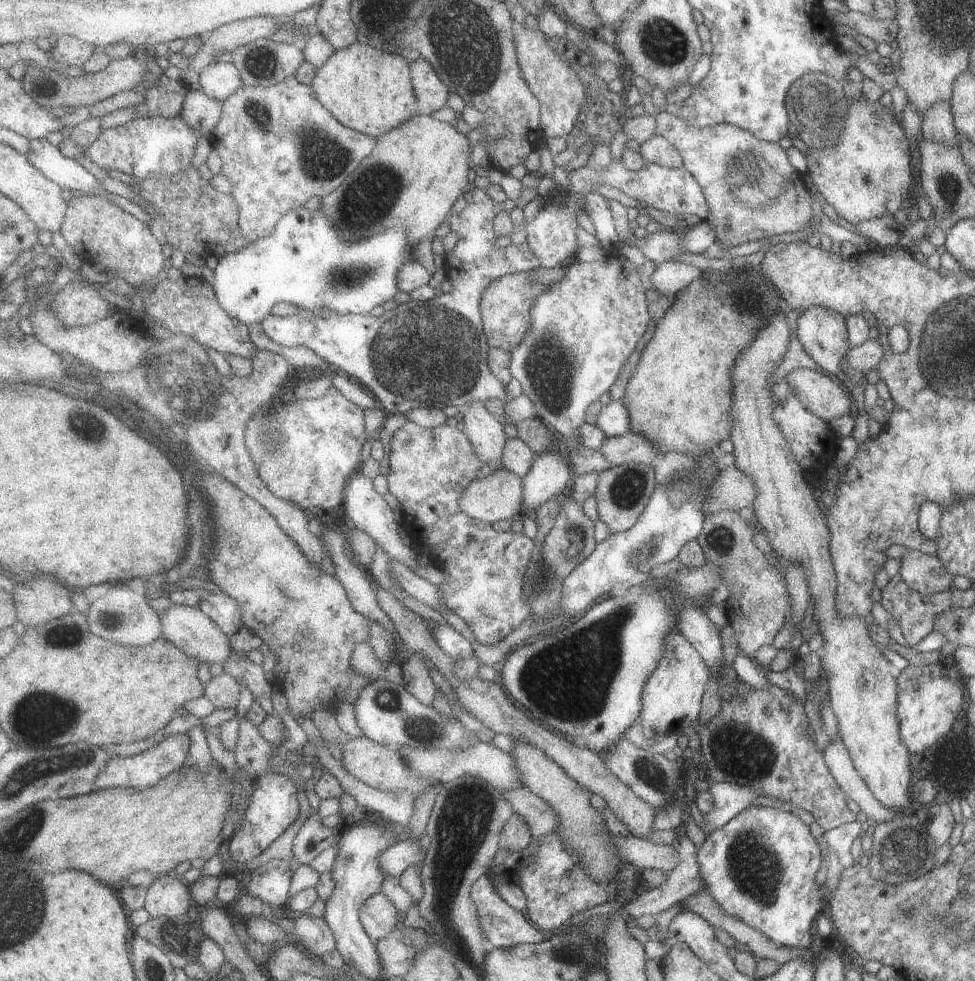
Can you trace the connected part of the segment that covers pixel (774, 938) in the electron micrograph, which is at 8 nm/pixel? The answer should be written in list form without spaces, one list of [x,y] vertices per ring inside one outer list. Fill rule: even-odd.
[[[748,805],[721,828],[705,835],[701,846],[696,847],[699,876],[721,910],[735,919],[739,918],[773,944],[787,948],[812,947],[817,940],[813,931],[814,922],[826,910],[820,883],[815,882],[816,874],[821,872],[822,852],[807,824],[808,819],[804,815],[790,808],[783,811],[773,806]]]

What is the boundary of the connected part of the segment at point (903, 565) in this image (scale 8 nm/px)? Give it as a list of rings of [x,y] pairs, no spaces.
[[[905,547],[899,558],[901,580],[910,590],[930,597],[952,587],[953,575],[945,572],[935,556],[927,556]]]

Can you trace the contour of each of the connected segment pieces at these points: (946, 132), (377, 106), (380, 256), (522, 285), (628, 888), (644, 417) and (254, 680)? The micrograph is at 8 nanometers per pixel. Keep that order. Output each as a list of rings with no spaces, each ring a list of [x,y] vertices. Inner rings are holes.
[[[951,100],[935,102],[921,112],[921,134],[929,142],[939,142],[945,146],[957,146],[957,132],[953,126]]]
[[[360,43],[337,50],[327,60],[327,64],[319,68],[312,86],[317,90],[321,103],[331,110],[339,122],[375,139],[385,136],[420,113],[427,115],[443,110],[448,106],[451,97],[450,87],[439,77],[429,60],[424,59],[410,64],[402,55]]]
[[[313,204],[304,205],[285,214],[279,220],[279,225],[273,230],[273,234],[252,241],[251,245],[243,250],[231,252],[227,257],[221,258],[214,271],[213,286],[223,309],[247,325],[262,324],[271,316],[273,306],[282,302],[308,310],[315,316],[319,315],[319,310],[323,308],[331,308],[333,314],[339,316],[367,315],[373,308],[385,304],[400,292],[399,270],[408,261],[415,259],[413,248],[411,234],[403,226],[395,226],[381,234],[351,242],[333,228],[329,216],[325,216],[323,210]]]
[[[568,263],[554,269],[540,268],[531,273],[506,275],[487,286],[482,297],[482,318],[490,348],[501,348],[511,355],[518,350],[534,325],[531,310],[535,308],[535,302],[545,290],[551,290],[551,286],[557,286],[567,278],[567,268]]]
[[[559,833],[545,834],[540,841],[541,848],[539,848],[537,856],[533,858],[533,862],[514,872],[514,877],[518,879],[519,887],[527,898],[527,916],[538,927],[558,932],[570,921],[570,918],[579,912],[611,900],[617,900],[623,904],[631,900],[638,875],[634,865],[629,863],[627,866],[623,866],[623,872],[619,874],[619,878],[615,878],[615,882],[599,884],[599,882],[591,880],[589,874],[585,874],[577,852],[571,852],[565,846],[565,840],[559,836]]]
[[[738,262],[724,275],[725,278],[721,278],[721,280],[715,282],[715,284],[709,284],[709,282],[700,275],[699,278],[691,280],[687,286],[674,296],[671,306],[665,310],[663,317],[656,323],[651,340],[644,346],[644,350],[640,355],[641,360],[638,362],[638,367],[634,375],[630,378],[626,396],[622,399],[622,402],[626,404],[630,412],[631,431],[636,434],[643,434],[643,436],[651,442],[651,446],[655,446],[657,453],[665,454],[665,452],[671,452],[671,450],[679,450],[679,452],[687,452],[693,455],[703,454],[703,452],[717,451],[719,443],[722,440],[728,440],[733,428],[733,422],[731,422],[731,418],[729,418],[731,392],[733,390],[729,370],[731,370],[731,366],[735,358],[739,355],[739,352],[743,350],[744,347],[747,347],[756,336],[757,329],[759,327],[763,328],[765,322],[771,320],[771,316],[773,316],[777,310],[787,310],[787,304],[783,302],[783,298],[779,298],[779,294],[775,292],[775,288],[773,288],[771,284],[767,284],[767,280],[759,274],[759,270],[756,266],[744,267]]]
[[[231,650],[231,656],[224,663],[224,672],[241,680],[254,696],[254,700],[261,694],[271,696],[273,686],[267,680],[267,672],[263,670],[262,664],[254,664],[249,660],[247,654],[238,655],[237,650]]]

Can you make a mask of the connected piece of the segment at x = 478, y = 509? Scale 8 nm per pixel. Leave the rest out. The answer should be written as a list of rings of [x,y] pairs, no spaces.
[[[505,469],[471,482],[461,498],[461,506],[471,518],[494,523],[521,516],[523,500],[523,478]]]

